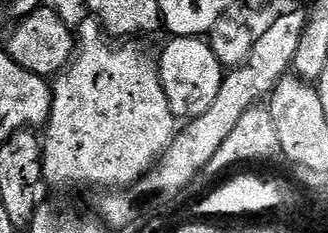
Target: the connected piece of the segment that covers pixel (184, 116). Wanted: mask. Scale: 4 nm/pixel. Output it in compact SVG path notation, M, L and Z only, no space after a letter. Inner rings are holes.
M172 37L158 55L158 83L167 94L168 106L178 121L198 119L211 108L225 75L225 68L215 56L210 43L202 37Z

